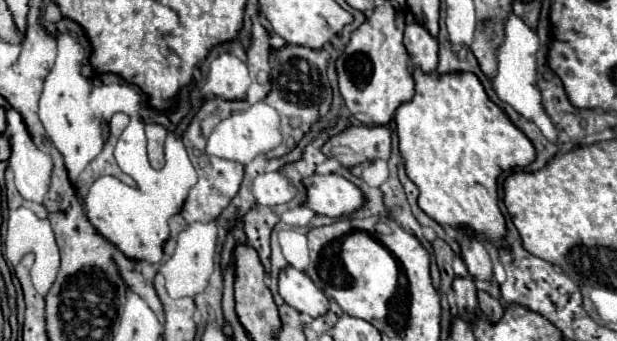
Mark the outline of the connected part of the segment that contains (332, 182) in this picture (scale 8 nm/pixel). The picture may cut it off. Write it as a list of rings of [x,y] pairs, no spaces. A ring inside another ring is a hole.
[[[311,175],[303,179],[307,189],[305,205],[319,215],[349,215],[365,203],[363,193],[341,175]]]

